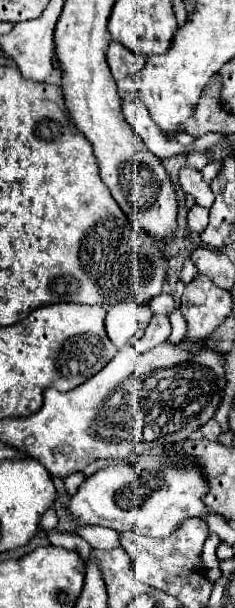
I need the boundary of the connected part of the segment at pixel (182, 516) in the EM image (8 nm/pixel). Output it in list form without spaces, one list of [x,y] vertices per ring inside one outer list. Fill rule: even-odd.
[[[147,454],[147,456],[139,456],[137,466],[125,466],[125,464],[117,464],[117,466],[109,466],[93,476],[89,476],[79,490],[71,496],[69,500],[69,512],[73,518],[77,518],[81,524],[89,524],[89,526],[105,526],[117,532],[127,532],[133,530],[137,534],[149,536],[149,538],[167,538],[173,534],[173,530],[187,518],[193,516],[201,516],[207,512],[205,504],[203,504],[203,496],[207,492],[207,484],[205,484],[205,476],[201,476],[201,470],[193,464],[193,462],[185,462],[185,464],[177,464],[175,460],[161,456],[161,454]]]

